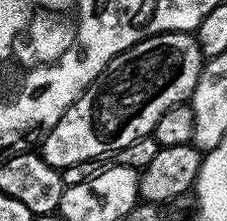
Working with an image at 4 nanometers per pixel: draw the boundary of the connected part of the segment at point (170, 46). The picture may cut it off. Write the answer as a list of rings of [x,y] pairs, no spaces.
[[[157,32],[130,46],[118,54],[98,74],[95,82],[58,118],[52,129],[45,132],[38,144],[38,153],[42,159],[57,170],[72,168],[75,164],[84,164],[87,160],[96,160],[99,156],[111,157],[122,146],[130,146],[137,138],[151,136],[158,118],[170,110],[170,106],[185,103],[191,97],[194,86],[204,68],[206,58],[191,32]]]

